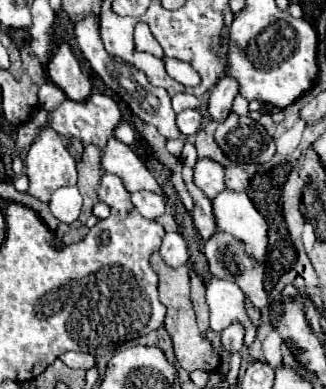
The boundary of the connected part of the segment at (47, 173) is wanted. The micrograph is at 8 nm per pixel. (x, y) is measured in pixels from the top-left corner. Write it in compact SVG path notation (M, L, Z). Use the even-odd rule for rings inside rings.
M49 125L39 129L39 137L31 143L31 147L27 151L27 157L25 157L25 173L27 173L27 179L29 179L27 193L33 195L35 199L43 201L43 203L49 203L55 189L77 183L75 159L69 155L67 147L63 145L59 135Z

